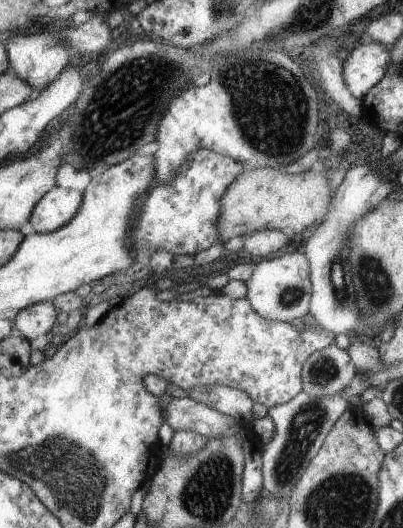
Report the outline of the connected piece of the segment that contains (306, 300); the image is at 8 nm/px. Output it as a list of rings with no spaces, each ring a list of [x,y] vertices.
[[[285,253],[270,261],[261,261],[254,267],[252,277],[245,283],[245,298],[253,310],[267,320],[289,322],[302,319],[310,313],[312,301],[311,265],[303,253]]]

